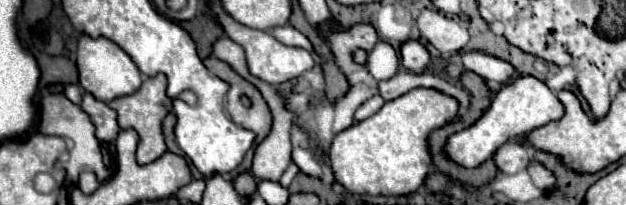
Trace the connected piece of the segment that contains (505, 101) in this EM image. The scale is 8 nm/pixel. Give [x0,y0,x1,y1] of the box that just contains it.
[445,77,563,167]

